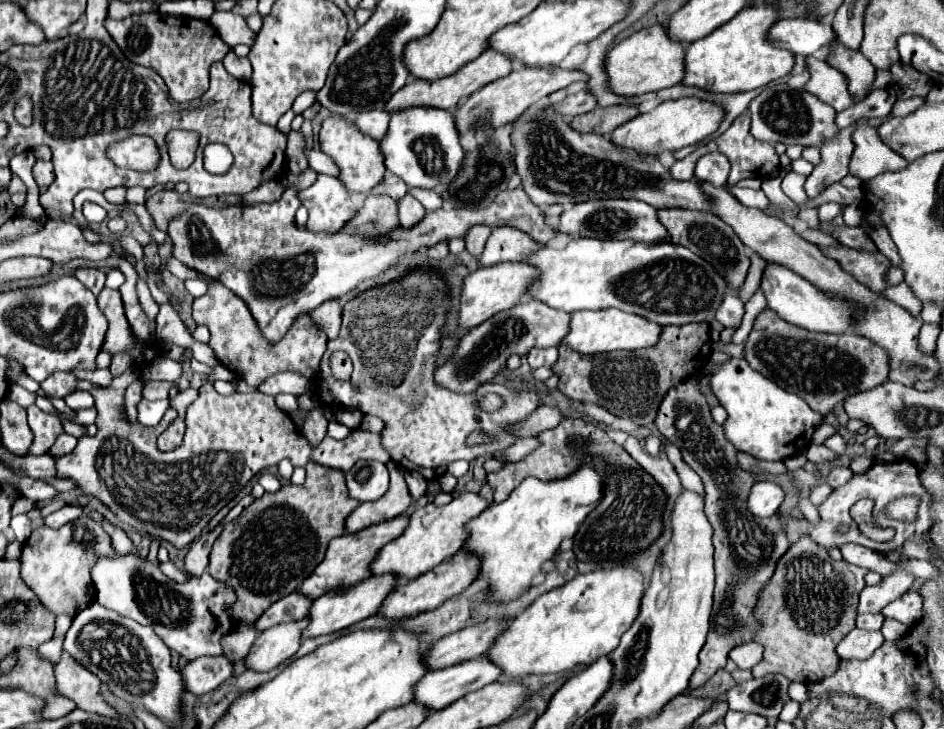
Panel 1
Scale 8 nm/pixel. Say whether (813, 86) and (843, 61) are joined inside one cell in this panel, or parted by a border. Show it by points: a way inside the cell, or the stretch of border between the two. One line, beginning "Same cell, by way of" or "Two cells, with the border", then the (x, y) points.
Two cells, with the border (828, 62), (832, 67), (846, 75), (849, 92), (852, 93), (856, 102)

